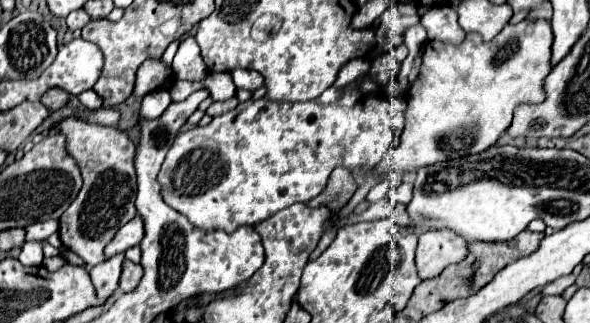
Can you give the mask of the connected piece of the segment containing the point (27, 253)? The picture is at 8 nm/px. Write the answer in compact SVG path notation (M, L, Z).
M25 241L25 245L21 247L21 253L19 253L19 261L23 265L41 265L41 261L43 261L41 243L37 243L37 241Z

